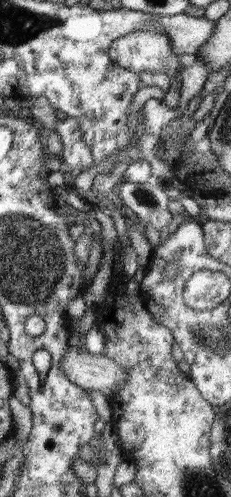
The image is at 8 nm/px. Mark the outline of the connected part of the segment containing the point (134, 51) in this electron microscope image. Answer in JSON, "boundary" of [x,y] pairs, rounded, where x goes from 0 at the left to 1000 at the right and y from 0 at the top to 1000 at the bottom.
{"boundary":[[[645,48],[623,60],[567,64],[489,82],[472,113],[554,141],[662,147],[710,143],[745,165],[749,153],[766,153],[762,143],[788,143],[771,111],[753,111],[745,101],[732,76],[688,64],[671,48]]]}

